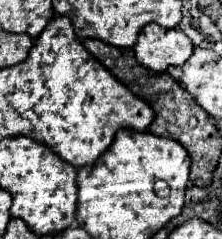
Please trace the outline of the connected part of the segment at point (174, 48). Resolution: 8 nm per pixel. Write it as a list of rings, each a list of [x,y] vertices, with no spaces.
[[[148,23],[134,45],[136,59],[152,69],[166,71],[170,65],[184,65],[192,55],[194,45],[180,29],[164,29],[156,23]]]

